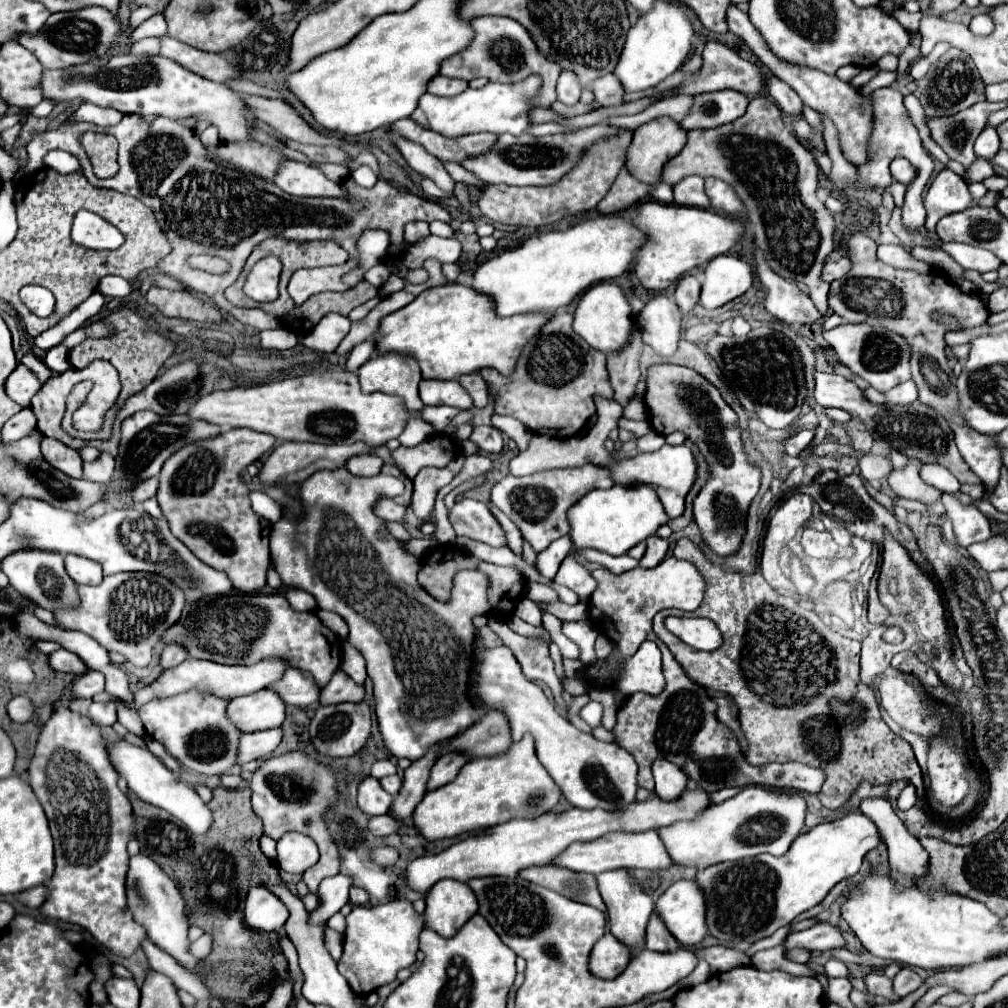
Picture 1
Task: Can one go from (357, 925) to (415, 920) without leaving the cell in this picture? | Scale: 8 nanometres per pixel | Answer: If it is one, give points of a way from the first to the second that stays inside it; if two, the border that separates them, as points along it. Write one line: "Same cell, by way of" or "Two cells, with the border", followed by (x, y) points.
Same cell, by way of (364, 925)

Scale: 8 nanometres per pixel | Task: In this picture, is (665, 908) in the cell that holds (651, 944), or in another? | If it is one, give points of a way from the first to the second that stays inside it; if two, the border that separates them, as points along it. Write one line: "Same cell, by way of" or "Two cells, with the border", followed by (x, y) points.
Two cells, with the border (654, 913), (658, 915), (658, 918), (662, 919), (664, 926), (670, 931), (670, 934), (681, 945)

